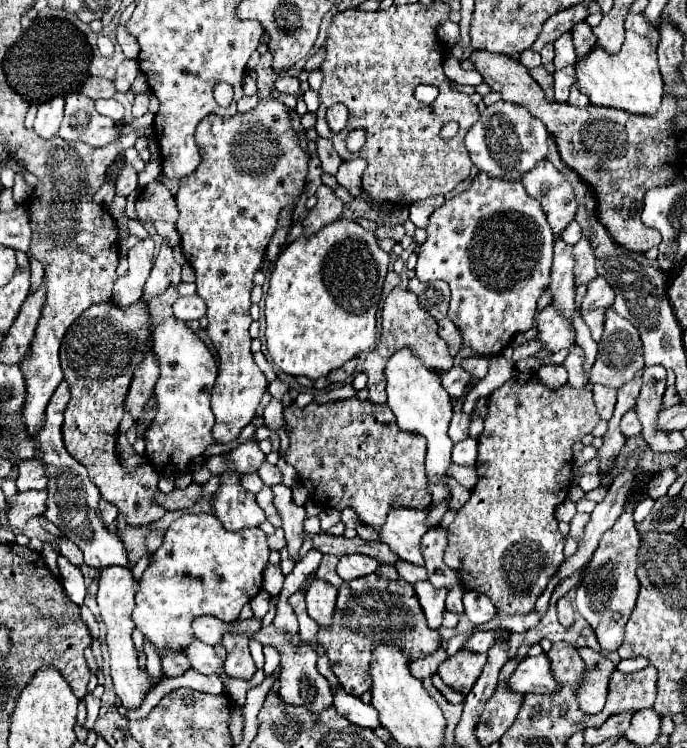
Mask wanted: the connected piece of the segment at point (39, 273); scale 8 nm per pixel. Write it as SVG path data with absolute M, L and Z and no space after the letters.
M34 257L30 259L30 273L32 273L32 289L36 289L38 281L42 281L42 277L44 277L44 267Z

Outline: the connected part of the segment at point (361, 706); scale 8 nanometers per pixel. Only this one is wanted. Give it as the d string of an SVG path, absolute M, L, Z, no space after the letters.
M338 689L334 693L334 707L338 709L338 713L346 715L348 721L352 721L354 725L360 727L368 727L368 729L376 729L380 727L380 719L378 719L378 711L372 705L362 703L358 697L348 695L346 691Z

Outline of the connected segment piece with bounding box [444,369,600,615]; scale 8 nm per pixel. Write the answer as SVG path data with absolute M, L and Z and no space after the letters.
M514 369L512 377L490 395L484 431L478 439L478 483L474 485L468 503L458 511L458 517L450 525L444 561L448 567L464 573L466 589L486 593L500 615L524 615L534 611L536 599L544 593L548 581L564 561L564 537L558 531L554 511L566 501L572 485L572 445L592 433L598 421L600 417L590 387L574 389L562 385L560 389L548 389L540 383L536 373L520 373Z

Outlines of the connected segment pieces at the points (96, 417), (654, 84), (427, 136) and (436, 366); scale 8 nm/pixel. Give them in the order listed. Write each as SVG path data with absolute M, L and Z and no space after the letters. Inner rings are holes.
M142 301L126 309L118 309L114 303L98 303L70 325L60 347L64 379L70 385L70 401L64 409L62 425L64 445L68 453L88 469L88 477L98 487L100 495L126 515L128 525L150 525L166 513L156 501L160 481L156 469L146 463L128 473L116 457L116 437L118 423L124 415L124 399L136 367L148 353L148 333L150 311Z
M628 13L626 17L626 41L616 57L602 53L602 49L592 49L590 57L578 61L576 67L576 85L590 97L592 105L626 109L636 115L656 115L662 95L664 81L658 69L656 47L660 43L660 31L650 27L644 15Z
M432 1L430 5L412 3L412 5L392 5L390 9L382 11L360 11L360 9L346 9L340 13L334 13L328 37L324 41L326 57L320 63L320 71L324 73L322 87L318 91L320 95L320 107L316 111L316 133L324 139L330 139L334 143L334 149L342 157L342 161L350 161L356 157L366 159L368 167L362 175L362 189L370 199L376 201L390 201L390 203L404 203L410 205L412 201L434 197L434 195L450 195L464 179L470 175L470 155L464 147L464 135L466 131L478 121L480 113L478 107L470 101L466 93L460 93L454 89L448 81L448 77L442 71L444 53L440 49L446 49L446 45L438 39L436 29L448 21L450 7L442 1ZM420 85L436 85L438 97L434 103L426 105L420 103L414 97L414 89ZM334 103L344 103L348 107L348 123L340 133L332 133L326 123L326 109ZM448 121L458 121L460 131L452 141L440 139L440 129ZM354 129L366 131L366 143L360 151L352 153L346 149L346 137Z
M400 287L392 289L392 293L386 297L384 307L382 307L382 335L380 335L380 341L364 361L364 373L368 375L370 401L374 401L374 403L384 403L386 401L384 365L386 365L388 357L394 355L402 347L412 347L414 353L418 353L422 357L424 365L428 365L428 369L432 369L436 373L444 373L452 367L452 357L448 353L448 347L446 347L444 339L438 335L436 329L438 329L438 323L434 321L434 317L430 317L430 313L420 309L418 299L414 297L414 293L410 293L408 289L400 289Z

